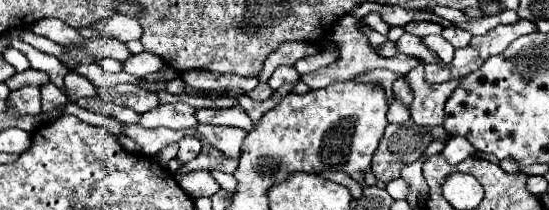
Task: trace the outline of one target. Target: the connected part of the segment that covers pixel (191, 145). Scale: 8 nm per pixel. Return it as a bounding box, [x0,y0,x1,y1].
[175,136,203,164]

